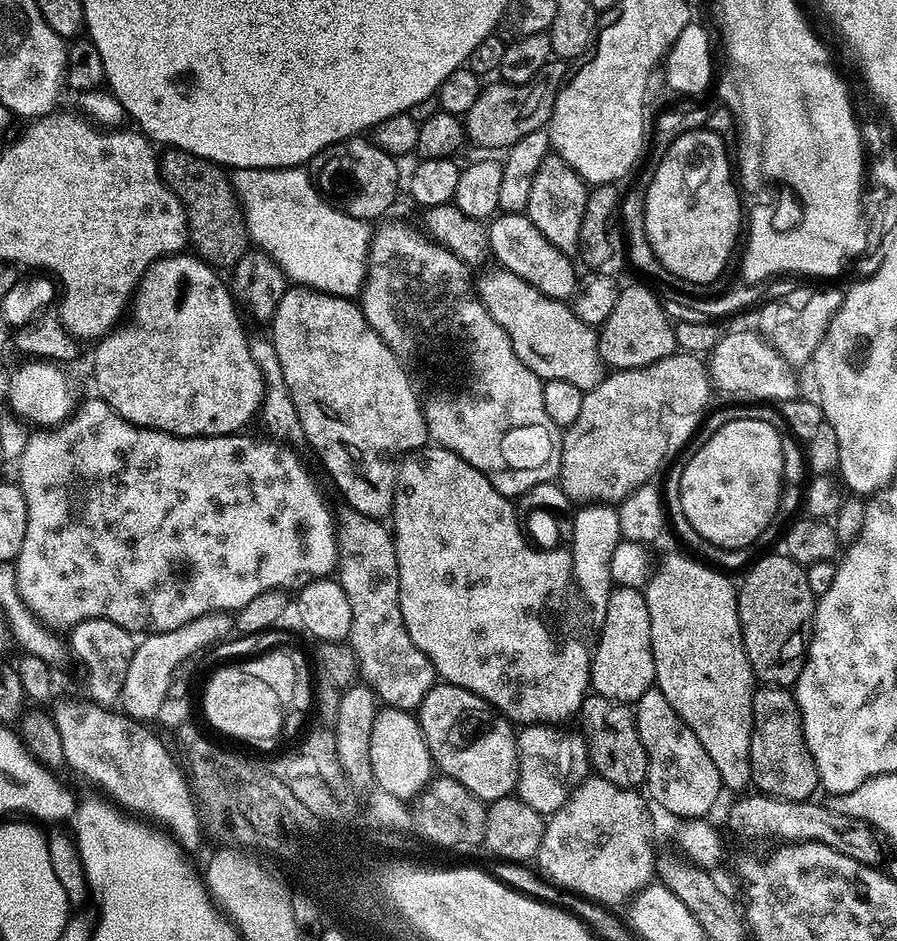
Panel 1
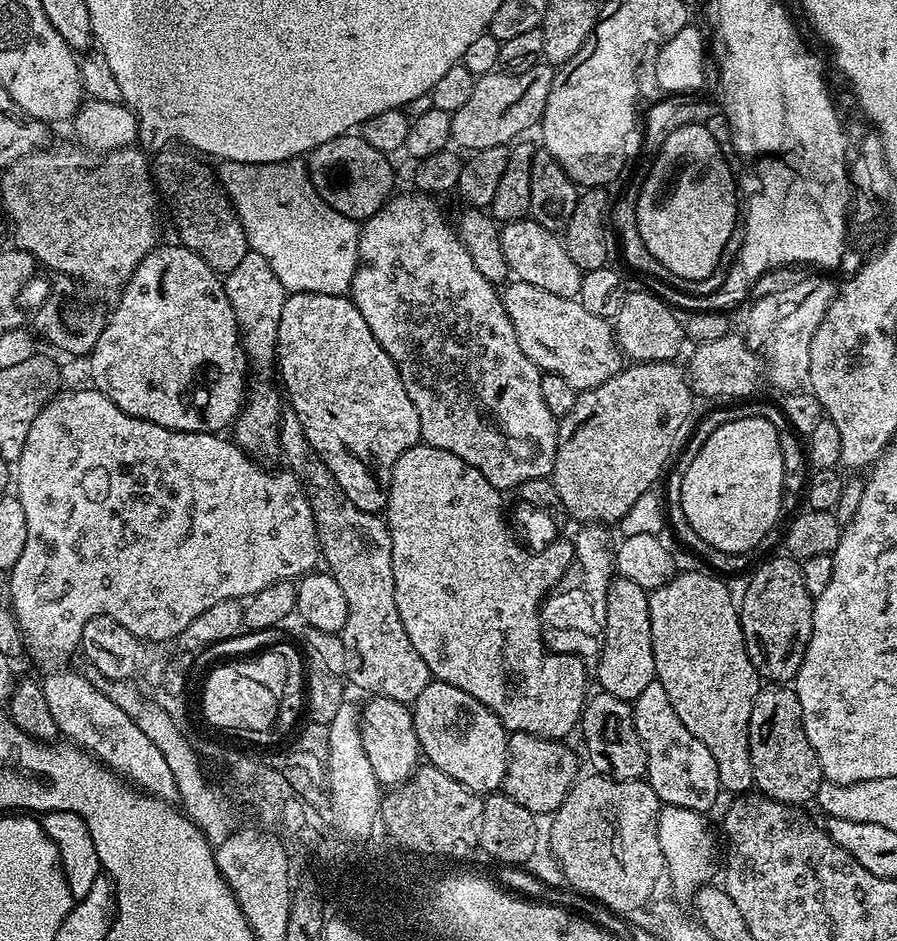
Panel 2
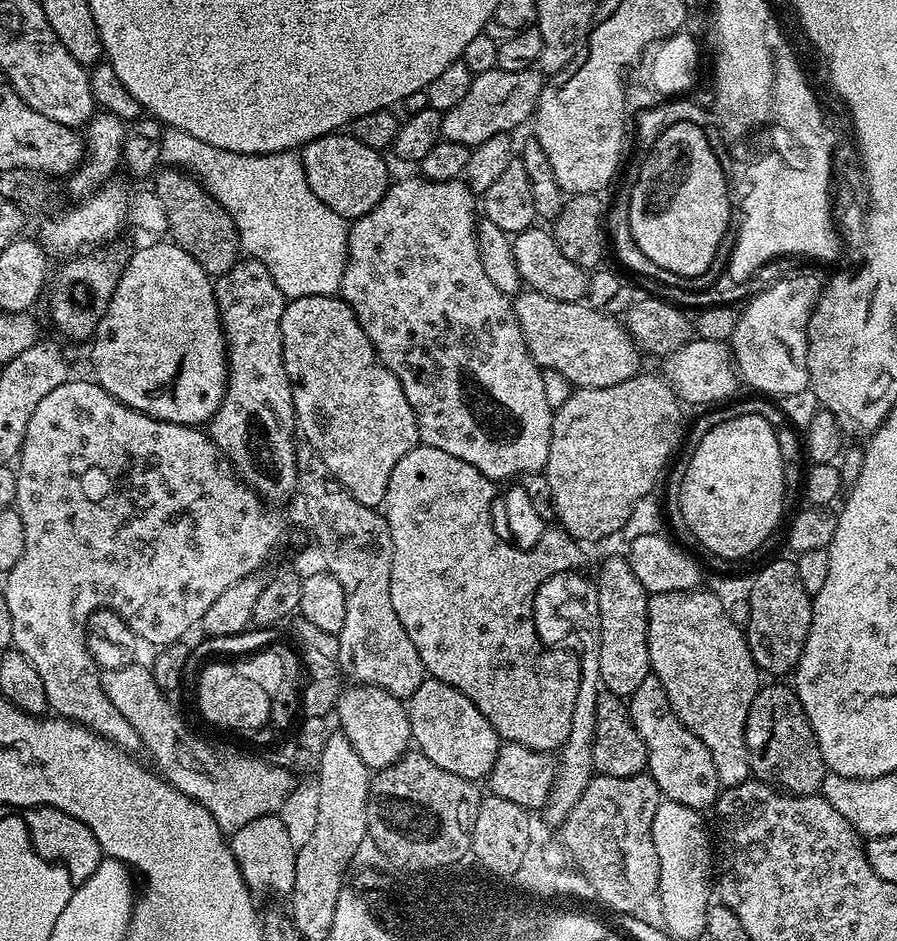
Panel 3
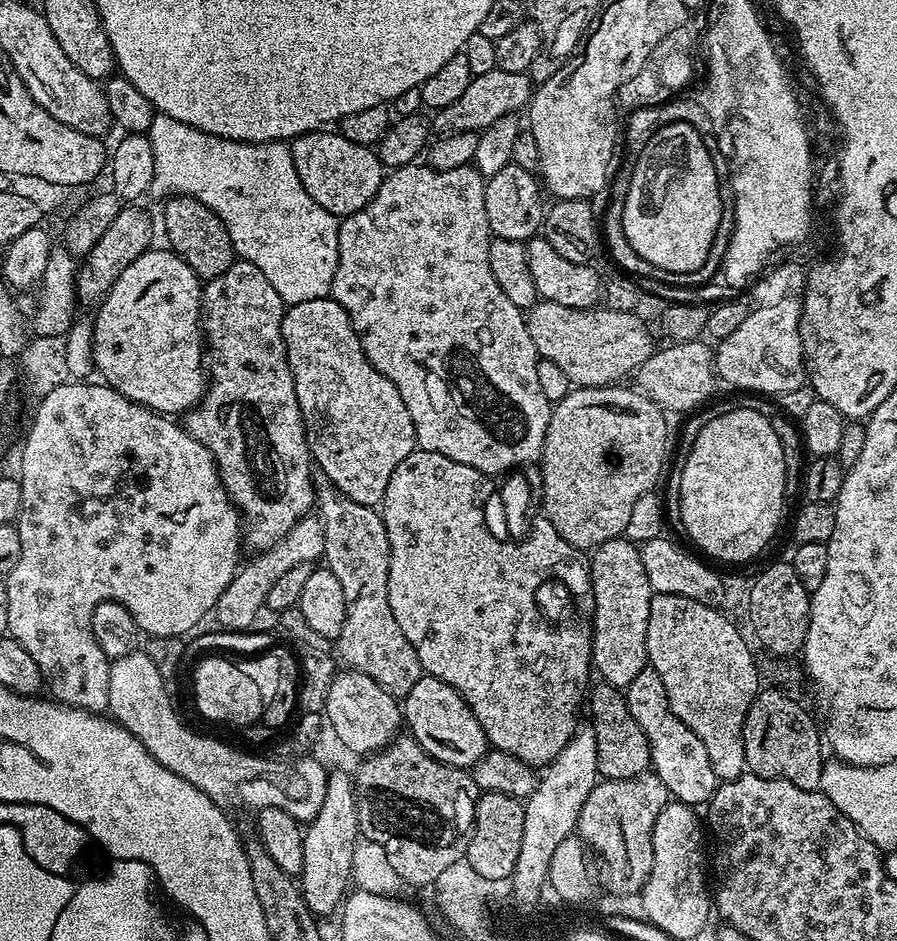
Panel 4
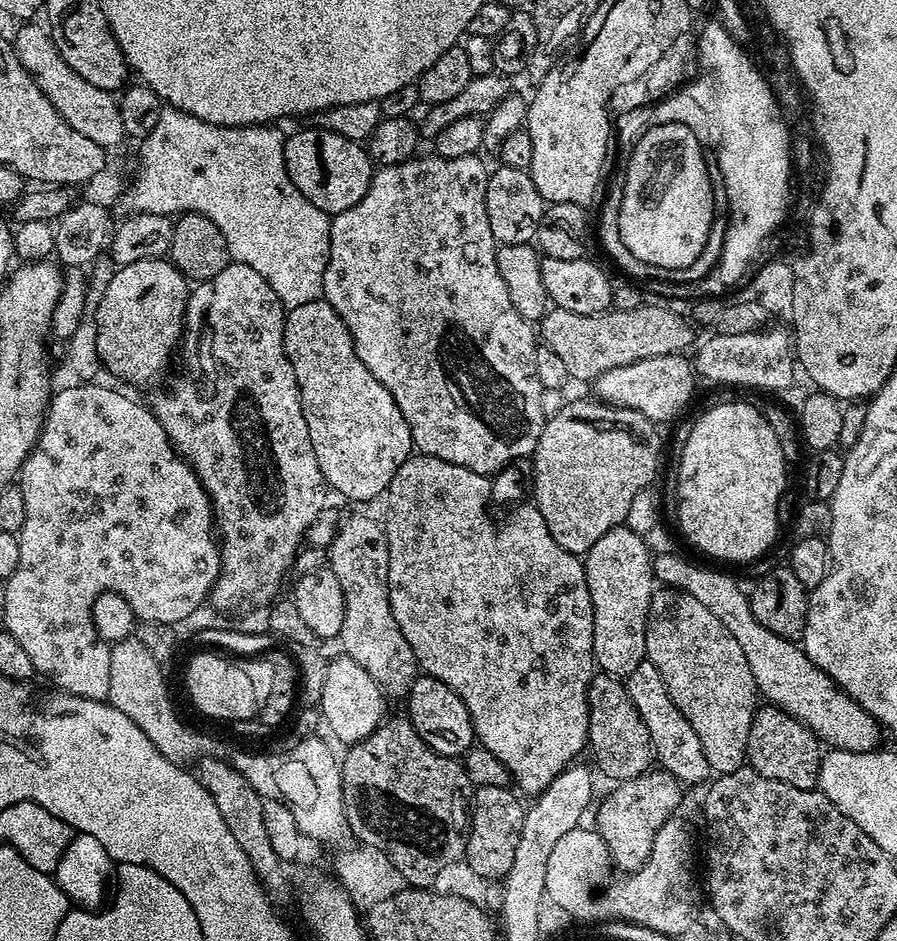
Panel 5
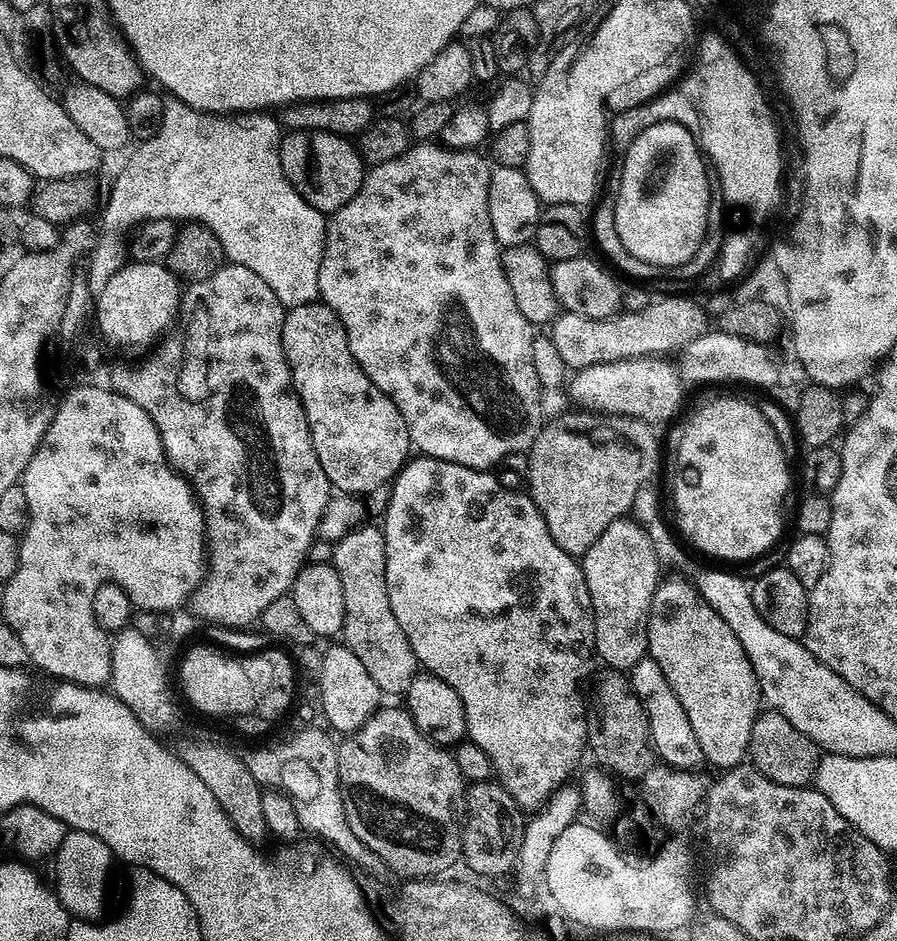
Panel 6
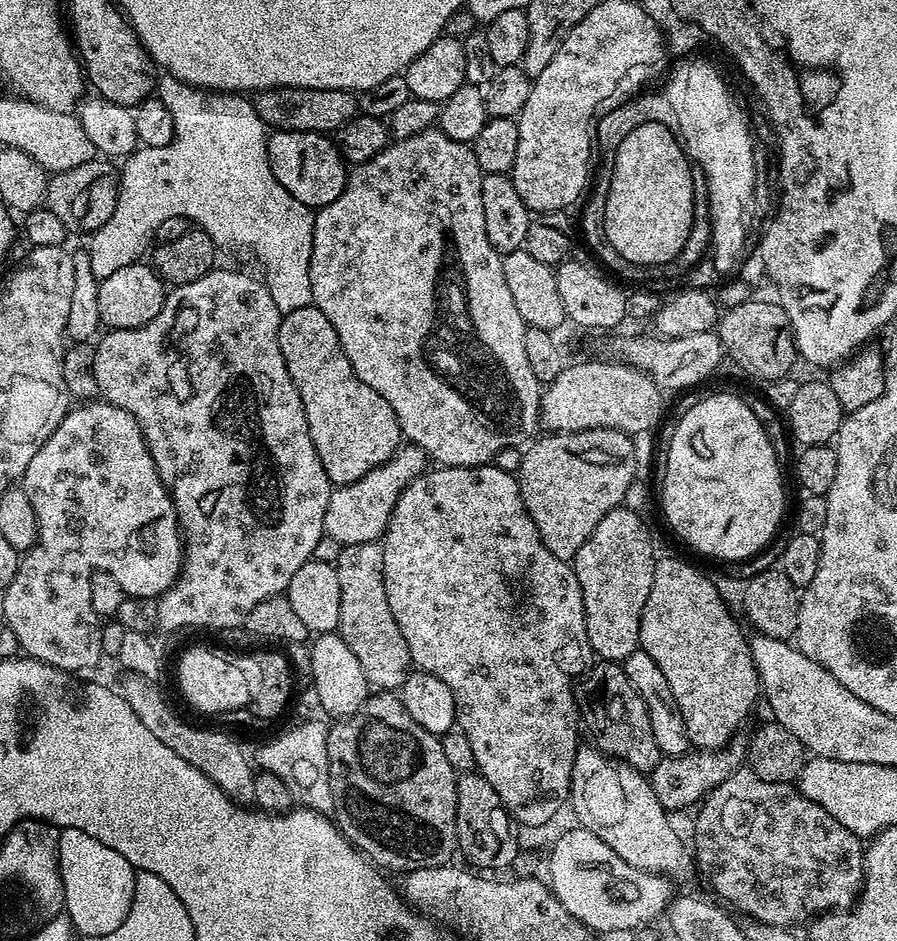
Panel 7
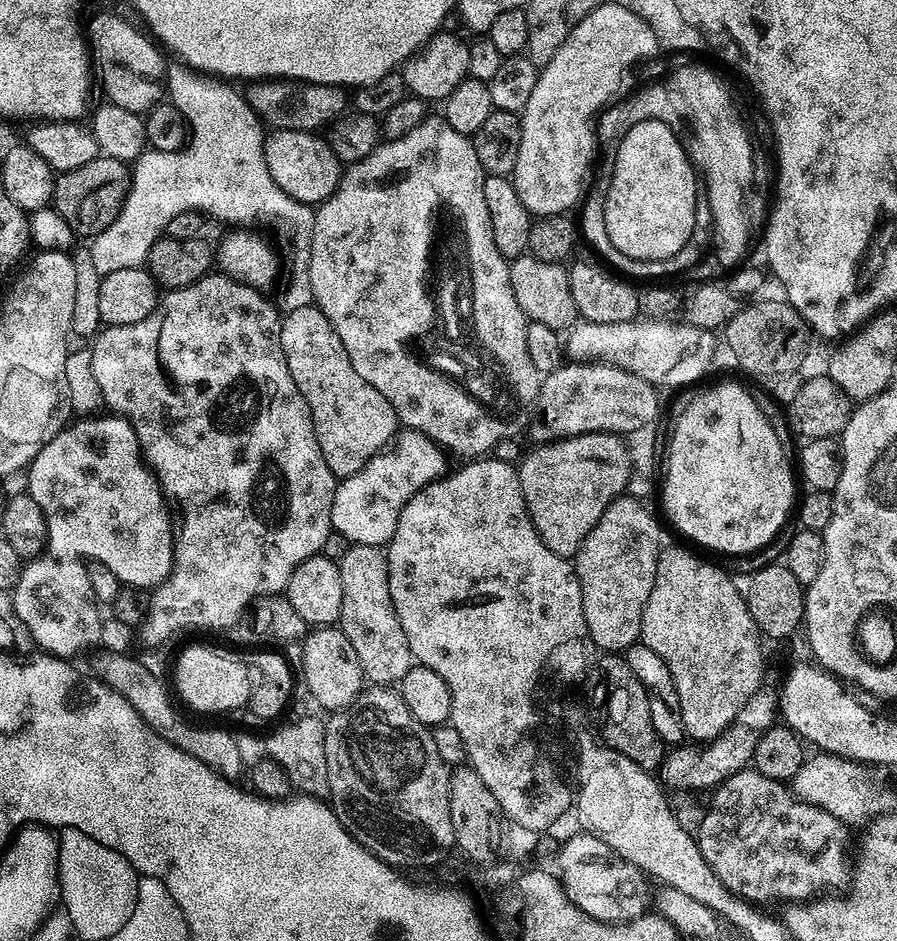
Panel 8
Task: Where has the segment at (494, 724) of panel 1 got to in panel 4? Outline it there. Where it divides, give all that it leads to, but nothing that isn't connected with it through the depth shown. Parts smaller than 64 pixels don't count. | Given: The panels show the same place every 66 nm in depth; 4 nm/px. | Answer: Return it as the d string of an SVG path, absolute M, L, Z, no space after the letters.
M422 674L410 694L403 696L402 720L411 736L443 764L471 770L489 751L484 727L474 718L470 706L446 682L433 676Z

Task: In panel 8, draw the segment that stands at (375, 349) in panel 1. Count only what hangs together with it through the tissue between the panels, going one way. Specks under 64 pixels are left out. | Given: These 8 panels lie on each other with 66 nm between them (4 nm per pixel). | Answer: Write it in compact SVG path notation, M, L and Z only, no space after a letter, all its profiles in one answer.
M307 304L302 310L287 313L280 322L280 341L290 378L294 378L306 406L310 406L314 434L326 466L338 478L362 470L372 456L392 443L398 431L394 406L354 370L342 338L334 334L334 326L330 326L320 308Z

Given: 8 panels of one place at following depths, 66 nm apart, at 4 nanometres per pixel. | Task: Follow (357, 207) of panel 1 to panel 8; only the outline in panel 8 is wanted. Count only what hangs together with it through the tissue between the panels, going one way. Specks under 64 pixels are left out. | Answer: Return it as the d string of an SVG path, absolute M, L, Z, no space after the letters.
M277 128L265 135L264 165L266 170L270 170L270 178L282 186L287 196L309 206L319 206L326 198L333 196L342 175L340 159L334 150L330 150L327 139L320 134L298 130Z

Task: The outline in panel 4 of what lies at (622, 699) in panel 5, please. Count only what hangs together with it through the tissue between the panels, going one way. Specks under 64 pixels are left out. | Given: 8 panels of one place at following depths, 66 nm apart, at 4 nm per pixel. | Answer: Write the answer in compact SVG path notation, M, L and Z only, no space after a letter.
M596 682L590 688L590 704L591 700L590 721L597 738L599 775L605 780L621 780L622 778L634 778L638 774L649 771L652 762L650 746L646 742L646 734L642 734L642 726L634 722L634 714L630 714L630 706L626 706L623 691L609 684Z

